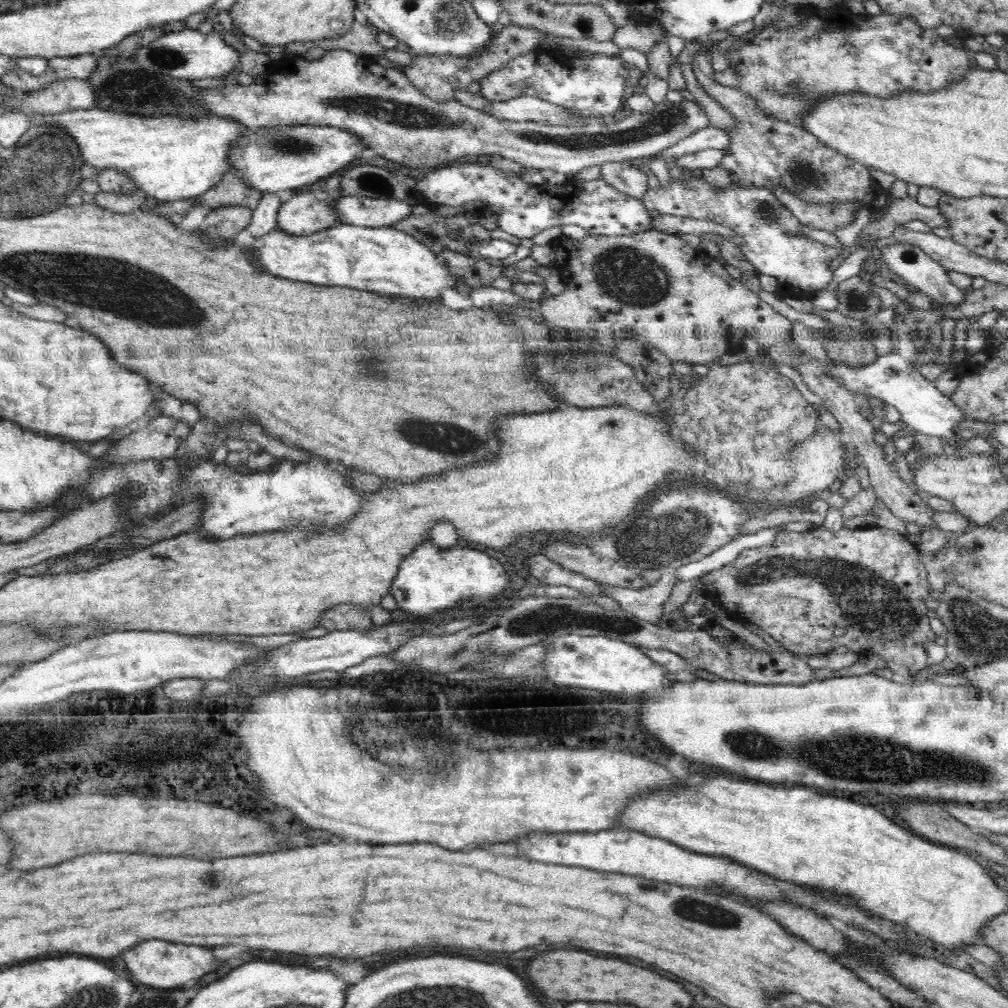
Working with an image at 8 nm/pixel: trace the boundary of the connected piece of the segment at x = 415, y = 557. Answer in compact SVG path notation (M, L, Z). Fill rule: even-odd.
M424 542L400 564L390 594L396 599L398 608L424 619L428 614L440 614L454 606L463 608L469 604L474 607L488 602L492 604L500 598L508 584L510 574L506 574L502 564L488 554L460 546L442 552L430 542Z

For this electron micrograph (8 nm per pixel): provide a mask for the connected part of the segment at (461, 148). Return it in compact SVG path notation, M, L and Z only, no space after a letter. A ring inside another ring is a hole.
M332 49L329 51L325 51L325 55L318 60L309 61L304 57L304 55L299 56L297 54L291 54L288 57L281 57L277 60L271 61L268 68L261 74L253 78L254 82L252 84L248 84L248 86L242 86L242 84L238 84L235 79L235 75L226 75L224 79L224 84L222 86L216 88L203 88L202 94L197 96L198 105L206 106L206 109L210 111L210 113L220 116L221 118L228 118L229 121L232 122L240 122L242 126L246 126L247 128L258 128L258 127L278 127L278 126L288 126L288 125L305 125L305 126L330 126L333 129L338 130L346 130L350 134L353 134L353 137L356 137L357 140L362 142L362 146L370 146L370 148L374 148L376 150L376 154L380 154L380 156L384 156L384 158L388 158L388 160L392 160L392 162L402 162L402 164L408 164L408 167L412 168L412 166L418 166L418 168L436 168L443 169L444 166L452 166L452 164L456 163L456 160L460 158L460 156L466 156L466 154L480 154L482 155L500 155L505 159L510 159L512 161L516 161L516 163L520 163L520 165L524 165L527 168L550 168L550 170L566 174L567 176L575 175L577 172L584 170L585 168L590 168L593 166L602 166L603 164L609 162L628 162L635 159L647 159L650 156L658 155L662 153L666 148L670 148L674 144L677 144L679 140L687 138L690 134L694 134L694 132L698 132L698 130L702 130L702 128L707 128L710 125L707 114L705 114L705 110L702 108L700 104L697 102L690 102L690 100L682 100L682 102L669 102L667 99L664 102L660 102L660 104L654 105L654 110L652 112L646 112L646 114L638 114L638 112L632 112L630 116L626 116L624 120L621 122L612 121L609 124L599 124L599 123L591 123L585 124L581 126L572 126L572 128L566 128L566 126L549 126L549 125L540 125L534 122L511 122L510 120L499 120L494 116L489 116L477 109L469 108L464 104L461 104L458 100L450 100L450 102L435 102L431 100L426 94L423 94L419 88L416 88L412 82L409 82L406 79L406 75L400 71L400 69L396 69L396 65L394 67L384 67L383 69L375 68L372 65L370 59L366 57L359 57L354 53L351 53L348 50L343 49Z

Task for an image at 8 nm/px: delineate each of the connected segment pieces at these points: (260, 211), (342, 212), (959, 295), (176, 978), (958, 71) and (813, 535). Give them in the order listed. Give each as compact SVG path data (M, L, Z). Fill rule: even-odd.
M312 185L301 186L299 189L279 190L273 193L263 192L258 206L253 210L250 224L244 228L252 238L261 238L277 227L278 211L283 202L290 200L298 192L306 193L312 190Z
M346 196L339 198L335 215L339 223L360 227L391 227L412 216L412 204L402 200Z
M892 243L878 248L878 255L888 264L887 268L891 272L896 273L899 277L907 280L912 286L915 286L920 292L924 292L932 299L936 300L940 305L953 305L961 303L968 291L956 287L950 279L948 279L947 269L945 269L939 262L928 256L918 246L912 246L906 243Z
M162 940L142 942L136 948L124 952L122 958L126 962L126 968L132 972L132 976L136 976L138 982L156 986L156 988L184 986L186 982L196 980L218 966L218 960L212 956L212 948L184 946L184 944L172 944L172 942L162 942Z
M810 7L803 9L799 14L799 25L792 25L787 29L776 29L772 26L754 28L752 32L742 36L751 37L749 41L737 39L733 47L725 54L729 66L735 70L738 80L737 88L748 94L750 99L756 100L768 111L772 118L782 122L801 127L803 119L821 101L827 100L836 94L853 94L874 96L880 99L890 99L900 95L901 92L932 92L948 87L953 79L962 79L971 69L968 55L964 49L959 49L944 41L935 29L925 29L910 17L898 14L880 13L866 16L860 14L860 27L854 24L858 14L843 8L843 27L841 21L838 25L831 25L827 31L826 20L820 15L826 15L827 9Z
M870 526L866 528L843 529L834 531L828 531L824 527L818 527L817 529L802 532L794 531L780 531L776 538L770 542L756 548L746 548L734 559L734 562L726 564L707 574L706 580L702 578L704 584L702 584L702 590L710 596L710 600L714 598L714 594L718 592L718 600L726 606L734 604L734 616L738 620L748 620L748 623L758 624L758 627L765 633L770 634L774 640L780 642L781 648L788 650L790 653L805 654L805 655L819 655L832 652L840 644L844 644L848 650L854 652L862 652L866 656L880 656L880 658L886 658L888 662L888 668L898 672L898 670L906 670L906 672L918 672L922 668L928 666L926 661L926 652L924 652L924 646L918 646L926 640L934 640L934 636L937 636L933 632L934 628L931 628L930 620L928 620L928 612L926 612L926 602L928 602L928 592L930 592L930 583L928 581L928 574L926 567L922 566L921 560L918 560L918 549L909 540L906 540L906 536L900 536L900 533L896 530L890 530L889 528L882 528L878 526ZM836 626L846 626L846 636L834 636L834 628Z

